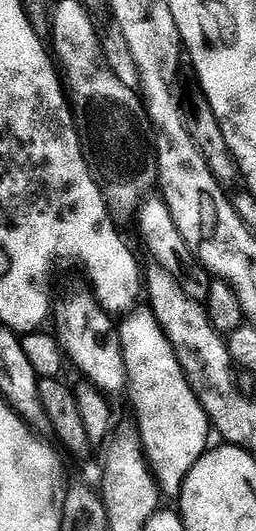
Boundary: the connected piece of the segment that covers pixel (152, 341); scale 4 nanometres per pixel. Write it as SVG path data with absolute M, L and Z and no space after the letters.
M136 308L127 313L118 326L118 335L143 457L154 475L159 493L170 500L177 499L187 473L209 449L208 438L210 434L212 436L210 417L186 379L174 346L160 328L153 310Z

